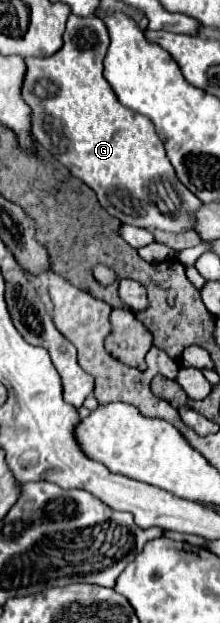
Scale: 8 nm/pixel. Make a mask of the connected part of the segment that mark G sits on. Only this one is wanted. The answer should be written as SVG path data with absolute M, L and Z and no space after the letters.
M69 16L69 22L67 22L67 30L63 34L63 48L53 54L53 56L47 56L47 58L25 58L25 64L27 64L27 76L25 76L25 82L23 82L23 98L27 100L27 104L33 108L33 132L35 132L35 138L37 142L55 158L59 160L75 178L79 178L81 182L85 182L87 186L91 186L97 194L97 200L99 204L111 214L115 216L117 220L121 220L123 224L131 224L131 226L139 226L139 228L159 228L159 230L165 230L165 232L189 232L195 224L195 212L201 208L201 202L195 194L191 194L183 184L181 180L175 176L175 170L165 154L165 148L163 148L163 142L159 140L157 132L155 132L155 126L153 122L147 118L147 116L141 116L141 114L135 114L131 110L127 110L125 106L119 104L113 88L109 86L109 82L103 78L103 60L105 60L105 54L107 54L107 48L109 48L109 32L107 32L107 26L101 18L79 18L79 16Z

